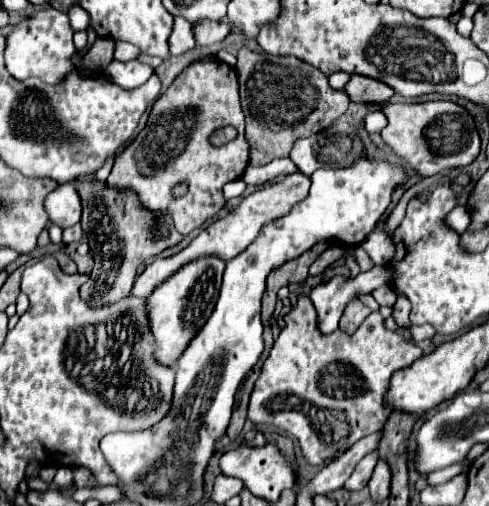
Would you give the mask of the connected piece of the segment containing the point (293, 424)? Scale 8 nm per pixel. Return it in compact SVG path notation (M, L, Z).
M302 294L298 298L298 304L284 316L284 320L286 326L276 338L274 348L264 362L262 374L256 380L254 392L250 396L248 418L254 424L274 426L280 432L292 434L300 442L302 456L308 462L324 462L328 458L340 456L356 440L374 434L384 426L384 420L390 416L382 400L388 388L388 380L394 370L406 368L418 360L422 356L422 350L414 342L408 342L400 332L388 330L380 312L372 312L352 336L342 330L324 336L320 328L316 328L316 310L312 308L308 294Z

